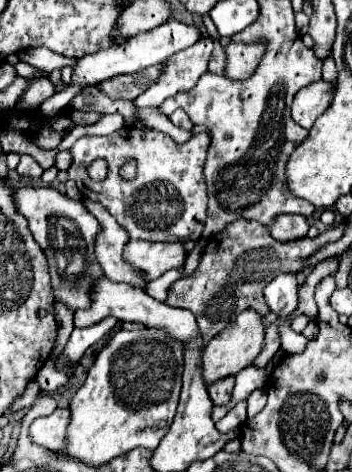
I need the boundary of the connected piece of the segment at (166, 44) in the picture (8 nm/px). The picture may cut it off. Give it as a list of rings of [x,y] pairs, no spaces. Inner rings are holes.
[[[169,17],[169,21],[163,23],[161,27],[155,27],[155,29],[145,31],[145,33],[137,33],[135,37],[129,37],[125,43],[117,43],[117,45],[105,49],[105,51],[85,55],[73,65],[73,75],[71,75],[69,87],[61,93],[55,93],[41,105],[37,120],[43,125],[49,125],[49,119],[56,117],[58,113],[60,114],[67,107],[67,103],[77,93],[81,93],[85,87],[93,87],[93,85],[103,83],[105,79],[111,79],[111,77],[117,77],[117,75],[137,73],[145,67],[165,63],[173,53],[183,51],[183,49],[191,47],[197,41],[199,41],[199,31],[193,25],[185,25],[185,23],[179,23],[173,17]],[[43,111],[47,111],[47,113],[43,113]]]

